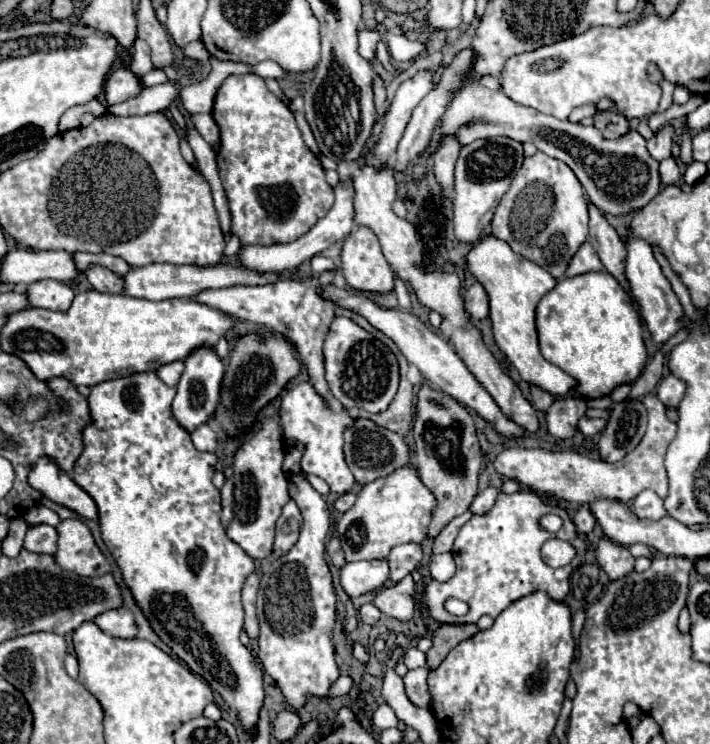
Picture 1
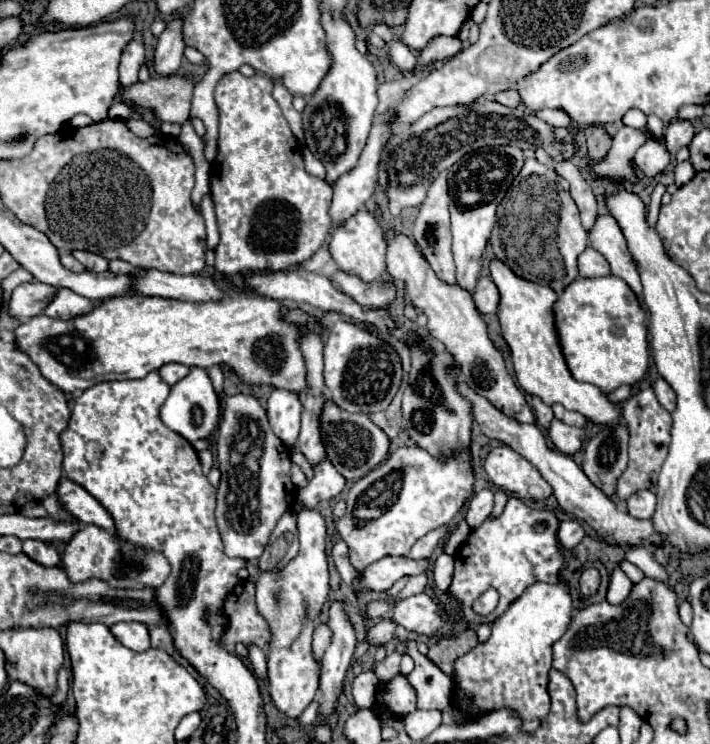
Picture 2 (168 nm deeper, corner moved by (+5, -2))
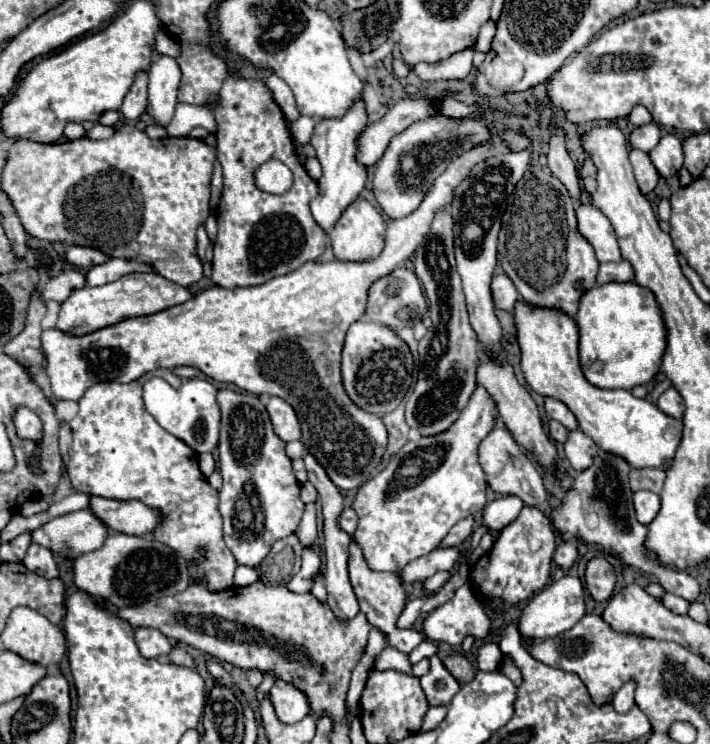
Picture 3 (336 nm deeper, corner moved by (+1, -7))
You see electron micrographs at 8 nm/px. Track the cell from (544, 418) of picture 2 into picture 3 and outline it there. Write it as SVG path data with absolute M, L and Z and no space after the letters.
M549 419L549 435L551 435L551 439L553 439L553 441L557 441L557 443L565 443L567 433L569 433L569 431L567 431L561 423L557 423L557 421Z

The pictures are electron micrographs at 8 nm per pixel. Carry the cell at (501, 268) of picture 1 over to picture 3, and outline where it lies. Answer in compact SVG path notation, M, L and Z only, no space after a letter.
M519 299L515 303L517 343L521 347L521 371L527 385L543 395L565 403L579 421L579 429L603 451L621 455L633 467L669 467L681 441L683 425L659 411L649 399L637 399L629 391L605 391L591 385L579 367L579 333L575 319L561 309L533 307Z

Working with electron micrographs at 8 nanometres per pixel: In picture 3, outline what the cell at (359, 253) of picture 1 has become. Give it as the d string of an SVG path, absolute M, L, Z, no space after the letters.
M365 199L353 201L341 215L341 219L335 223L335 227L329 231L331 247L337 259L341 261L365 261L375 259L383 247L385 247L385 219L383 213L373 207Z

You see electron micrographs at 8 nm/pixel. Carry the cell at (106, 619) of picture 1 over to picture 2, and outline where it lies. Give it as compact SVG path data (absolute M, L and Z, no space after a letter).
M119 622L111 628L111 632L123 646L127 646L135 652L143 652L143 650L151 648L149 628L141 622Z

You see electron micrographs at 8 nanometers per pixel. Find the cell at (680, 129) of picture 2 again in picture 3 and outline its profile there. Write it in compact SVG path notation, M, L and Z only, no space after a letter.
M675 135L661 137L659 145L649 151L649 155L661 177L675 177L683 167L683 143Z

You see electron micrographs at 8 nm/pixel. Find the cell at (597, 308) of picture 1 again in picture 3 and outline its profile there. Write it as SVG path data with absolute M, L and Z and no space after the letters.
M635 281L629 283L605 283L589 289L581 301L579 311L575 315L575 323L579 327L579 361L585 379L601 389L633 389L635 385L649 383L659 365L665 351L665 325L661 317L661 309L655 301L655 295L649 289L639 287Z

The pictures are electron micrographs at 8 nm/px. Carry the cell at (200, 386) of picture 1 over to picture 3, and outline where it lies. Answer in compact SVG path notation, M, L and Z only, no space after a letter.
M149 379L143 387L143 399L147 411L157 419L157 423L171 435L185 441L193 451L205 453L213 451L219 441L219 405L215 401L217 387L207 379L189 379L179 389L173 389L163 379Z

